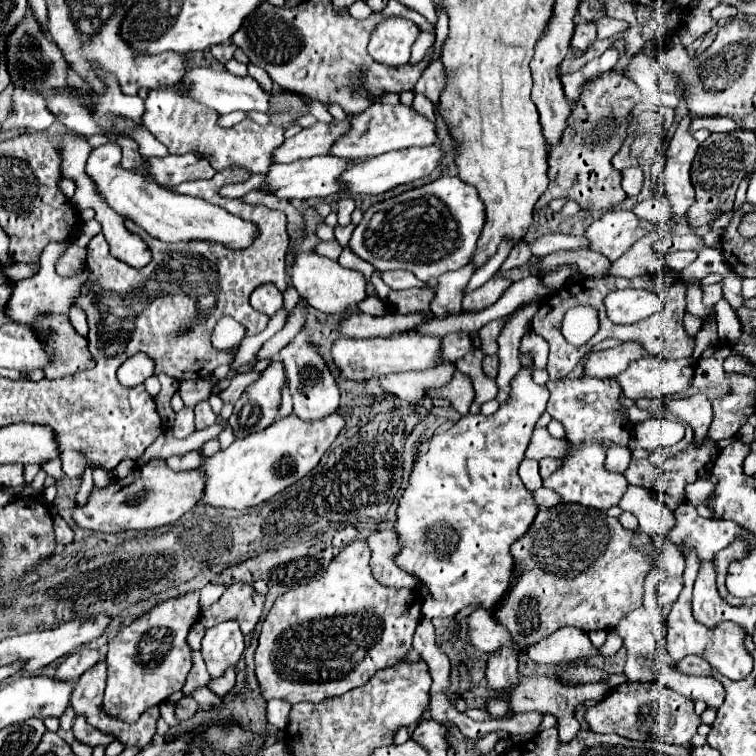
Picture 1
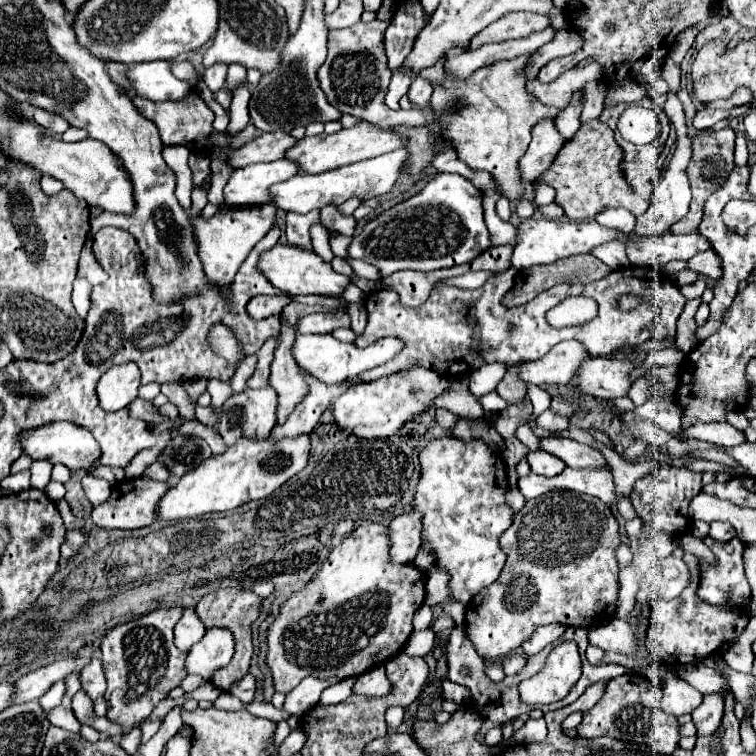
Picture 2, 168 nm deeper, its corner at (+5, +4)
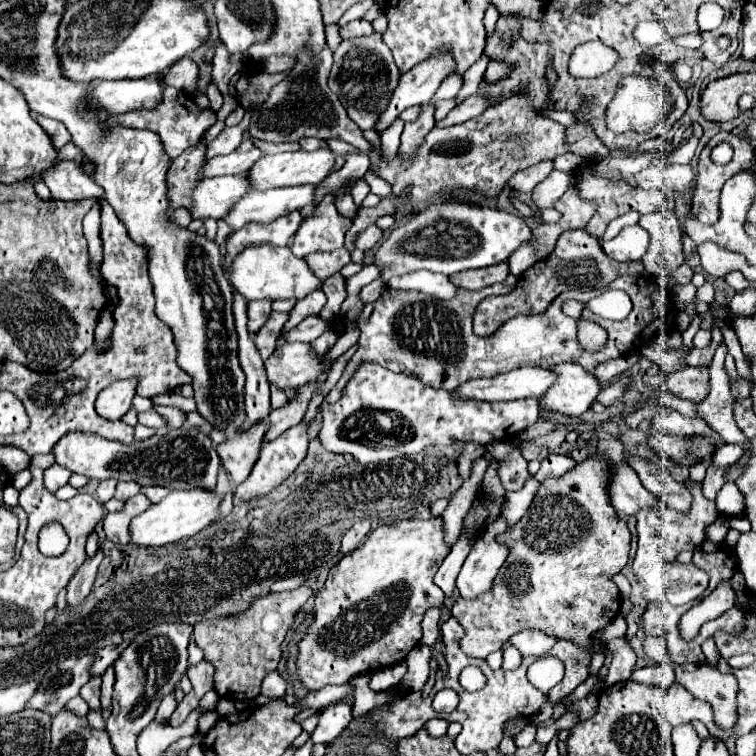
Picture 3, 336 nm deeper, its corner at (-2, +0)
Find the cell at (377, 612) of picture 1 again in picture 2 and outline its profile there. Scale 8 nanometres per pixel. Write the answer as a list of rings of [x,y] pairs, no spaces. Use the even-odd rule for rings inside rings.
[[[365,523],[365,525],[359,525],[359,529],[355,529],[349,537],[343,539],[343,543],[339,543],[331,553],[329,553],[329,559],[323,563],[323,567],[315,573],[315,577],[299,591],[295,591],[279,609],[279,615],[277,619],[273,621],[273,625],[269,627],[267,631],[267,667],[273,675],[273,687],[277,693],[289,693],[291,689],[295,689],[307,675],[313,675],[315,679],[347,679],[347,677],[357,677],[361,673],[365,673],[367,669],[371,669],[373,665],[383,665],[389,657],[397,655],[399,649],[405,647],[413,627],[411,627],[411,619],[415,615],[415,611],[423,605],[425,601],[425,573],[417,571],[415,565],[389,565],[389,557],[387,557],[387,551],[389,551],[389,539],[387,539],[387,527],[383,525],[377,525],[377,523]]]

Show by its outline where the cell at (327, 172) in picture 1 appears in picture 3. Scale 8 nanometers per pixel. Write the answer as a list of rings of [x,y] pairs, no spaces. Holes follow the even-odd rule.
[[[244,173],[236,175],[236,177],[212,177],[212,179],[202,179],[190,199],[192,205],[188,207],[190,217],[192,219],[220,219],[224,215],[224,209],[228,209],[228,205],[234,205],[236,201],[240,201],[240,197],[244,193],[248,193],[248,181],[244,181]]]

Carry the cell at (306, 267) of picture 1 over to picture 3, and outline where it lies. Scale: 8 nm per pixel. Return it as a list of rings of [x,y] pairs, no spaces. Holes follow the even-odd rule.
[[[248,247],[240,251],[230,265],[222,267],[232,289],[246,299],[304,299],[320,287],[320,281],[310,273],[308,265],[304,265],[304,259],[296,257],[288,247]]]

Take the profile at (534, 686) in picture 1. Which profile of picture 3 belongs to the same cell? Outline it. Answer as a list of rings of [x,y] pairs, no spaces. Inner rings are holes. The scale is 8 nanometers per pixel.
[[[510,645],[504,649],[504,669],[516,669],[522,663],[522,655]]]

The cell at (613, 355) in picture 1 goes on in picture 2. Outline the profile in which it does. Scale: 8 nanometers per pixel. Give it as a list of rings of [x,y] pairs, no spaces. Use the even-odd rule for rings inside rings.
[[[561,341],[543,359],[521,365],[519,377],[533,385],[567,385],[577,377],[579,367],[589,359],[589,351],[579,341]]]

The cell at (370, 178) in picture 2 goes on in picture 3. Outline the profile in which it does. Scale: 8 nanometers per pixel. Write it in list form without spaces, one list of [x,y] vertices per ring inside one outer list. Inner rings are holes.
[[[314,185],[268,189],[268,191],[248,191],[236,205],[230,207],[224,221],[236,231],[246,223],[270,223],[284,213],[310,207],[314,203]]]

